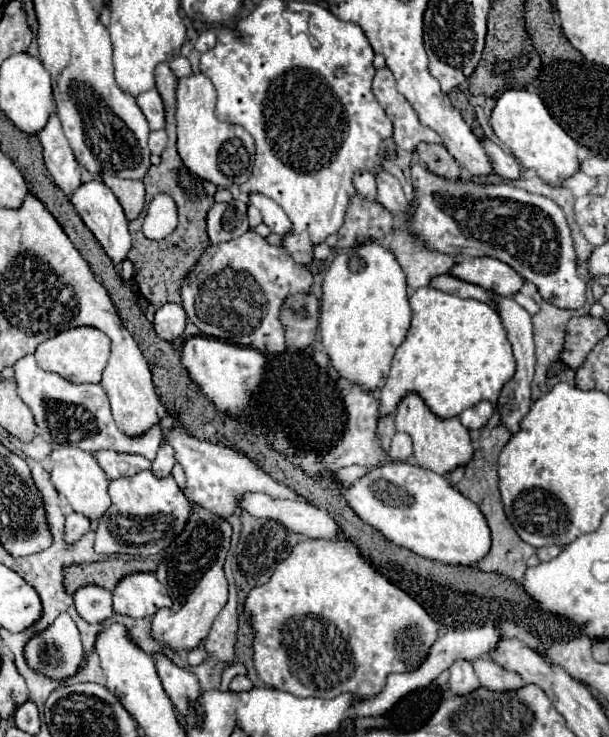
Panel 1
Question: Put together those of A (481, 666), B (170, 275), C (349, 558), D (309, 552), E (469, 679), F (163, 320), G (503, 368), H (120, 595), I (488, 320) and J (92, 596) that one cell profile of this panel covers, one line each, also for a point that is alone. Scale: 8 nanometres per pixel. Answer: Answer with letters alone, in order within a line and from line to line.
A
B
C D
E
F
G I
H
J

